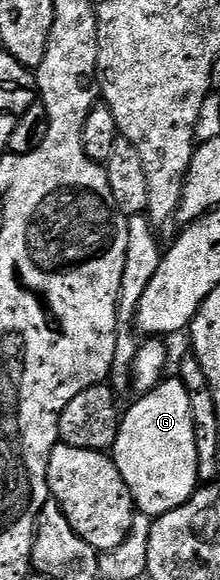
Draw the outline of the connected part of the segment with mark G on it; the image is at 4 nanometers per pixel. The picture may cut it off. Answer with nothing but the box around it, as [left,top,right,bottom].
[113,377,200,517]

